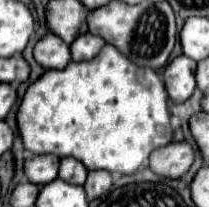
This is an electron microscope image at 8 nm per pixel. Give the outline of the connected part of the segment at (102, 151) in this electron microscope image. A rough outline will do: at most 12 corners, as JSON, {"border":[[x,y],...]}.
{"border":[[105,44],[17,112],[33,154],[135,174],[173,140],[167,90]]}

